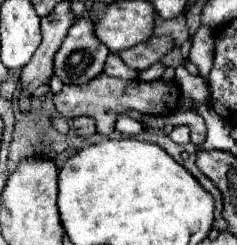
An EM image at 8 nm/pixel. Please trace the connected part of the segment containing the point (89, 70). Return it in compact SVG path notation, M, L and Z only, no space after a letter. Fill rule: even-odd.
M79 18L55 54L55 74L63 84L87 84L103 72L109 50L95 36L93 20Z

